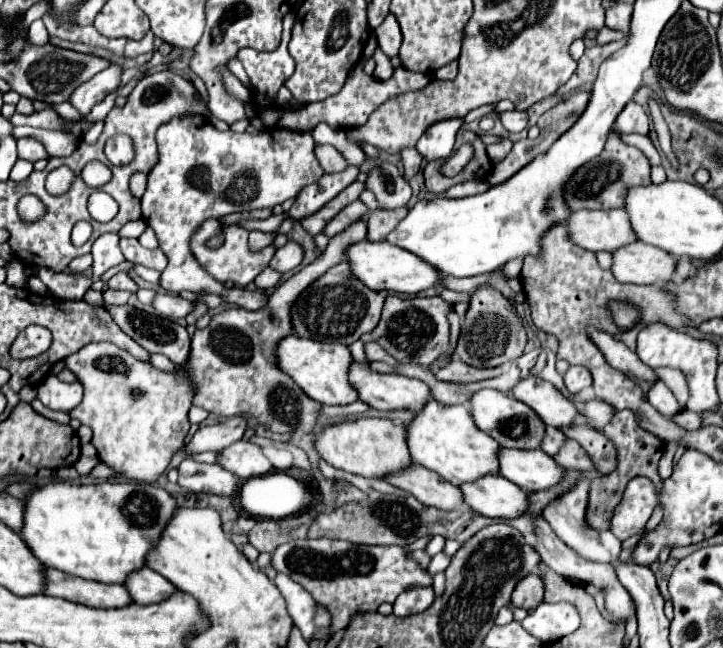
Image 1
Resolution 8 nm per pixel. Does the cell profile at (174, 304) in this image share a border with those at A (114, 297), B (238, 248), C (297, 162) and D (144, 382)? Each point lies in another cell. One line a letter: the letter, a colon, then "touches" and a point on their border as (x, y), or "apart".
A: apart
B: apart
C: touches (166, 292)
D: apart

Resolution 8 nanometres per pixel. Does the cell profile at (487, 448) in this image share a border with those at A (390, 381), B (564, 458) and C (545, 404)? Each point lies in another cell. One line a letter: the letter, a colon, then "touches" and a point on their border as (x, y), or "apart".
A: touches (423, 408)
B: apart
C: apart

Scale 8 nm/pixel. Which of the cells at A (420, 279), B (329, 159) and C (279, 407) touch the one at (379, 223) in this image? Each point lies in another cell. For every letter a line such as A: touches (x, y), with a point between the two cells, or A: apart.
A: touches (375, 241)
B: apart
C: touches (366, 228)

